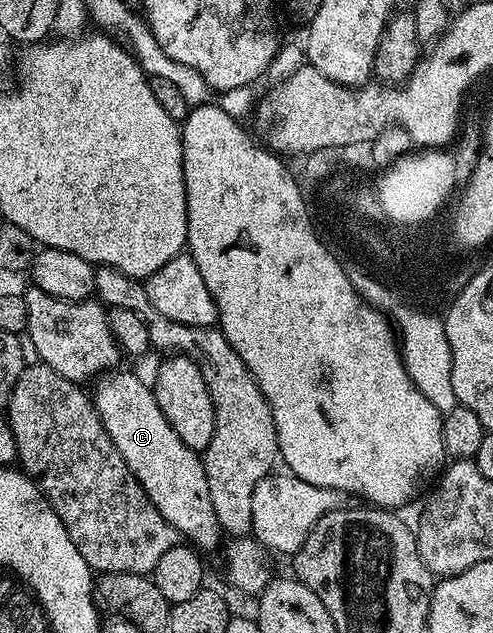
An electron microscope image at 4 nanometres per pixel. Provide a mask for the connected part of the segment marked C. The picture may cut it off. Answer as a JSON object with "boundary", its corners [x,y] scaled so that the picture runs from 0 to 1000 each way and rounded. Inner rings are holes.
{"boundary":[[[247,583],[217,588],[189,605],[189,610],[193,608],[191,616],[187,615],[191,649],[199,652],[199,660],[211,670],[227,701],[235,701],[235,714],[252,720],[252,733],[260,733],[268,752],[276,752],[284,771],[292,771],[300,790],[308,790],[325,815],[333,815],[333,821],[341,821],[341,828],[349,828],[349,834],[357,834],[363,845],[404,870],[420,872],[418,869],[438,867],[442,855],[446,855],[444,863],[452,855],[454,839],[438,821],[438,803],[430,803],[430,784],[422,777],[422,752],[414,746],[410,717],[381,708],[381,701],[373,701],[373,695],[357,689],[357,676],[341,670],[333,651],[325,651],[325,638],[316,638],[310,615],[298,605],[294,610],[276,592]]]}

